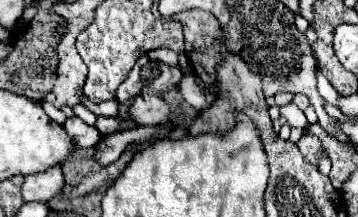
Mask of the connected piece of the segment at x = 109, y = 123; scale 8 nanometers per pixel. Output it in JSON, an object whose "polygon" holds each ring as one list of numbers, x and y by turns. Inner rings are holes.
{"polygon":[[99,117,99,119,95,121,95,127,101,131,103,137,107,137,107,135,119,131,121,125,123,125,123,121,117,119,117,117]]}

